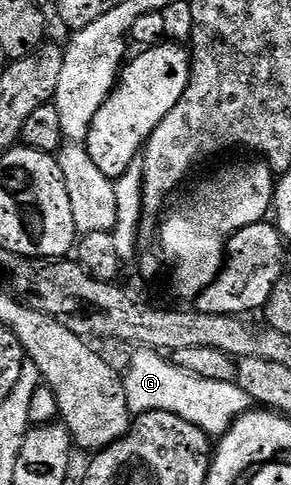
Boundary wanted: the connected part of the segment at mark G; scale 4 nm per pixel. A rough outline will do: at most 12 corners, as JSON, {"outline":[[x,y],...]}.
{"outline":[[137,347],[128,411],[173,412],[218,438],[251,409],[233,382]]}

